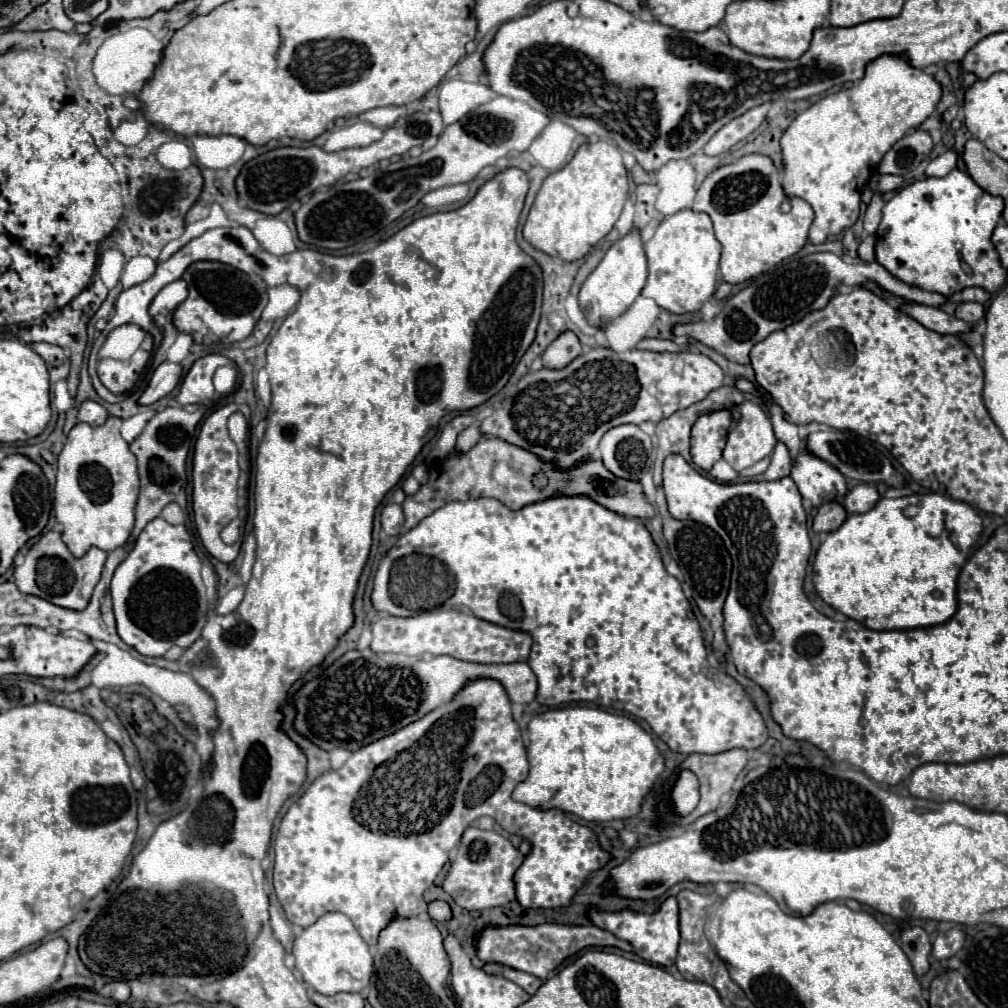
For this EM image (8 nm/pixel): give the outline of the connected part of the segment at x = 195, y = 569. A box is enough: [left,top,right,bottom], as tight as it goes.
[111,517,209,657]

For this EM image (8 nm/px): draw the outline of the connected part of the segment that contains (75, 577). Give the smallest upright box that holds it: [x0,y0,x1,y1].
[13,531,107,611]

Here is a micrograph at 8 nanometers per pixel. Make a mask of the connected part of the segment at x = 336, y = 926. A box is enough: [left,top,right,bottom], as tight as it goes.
[293,911,373,995]

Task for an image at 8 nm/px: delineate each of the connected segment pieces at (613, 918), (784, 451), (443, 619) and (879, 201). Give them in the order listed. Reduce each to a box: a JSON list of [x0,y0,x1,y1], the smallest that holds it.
[[587,897,679,967],[757,443,789,481],[371,609,531,663],[863,193,883,235]]

